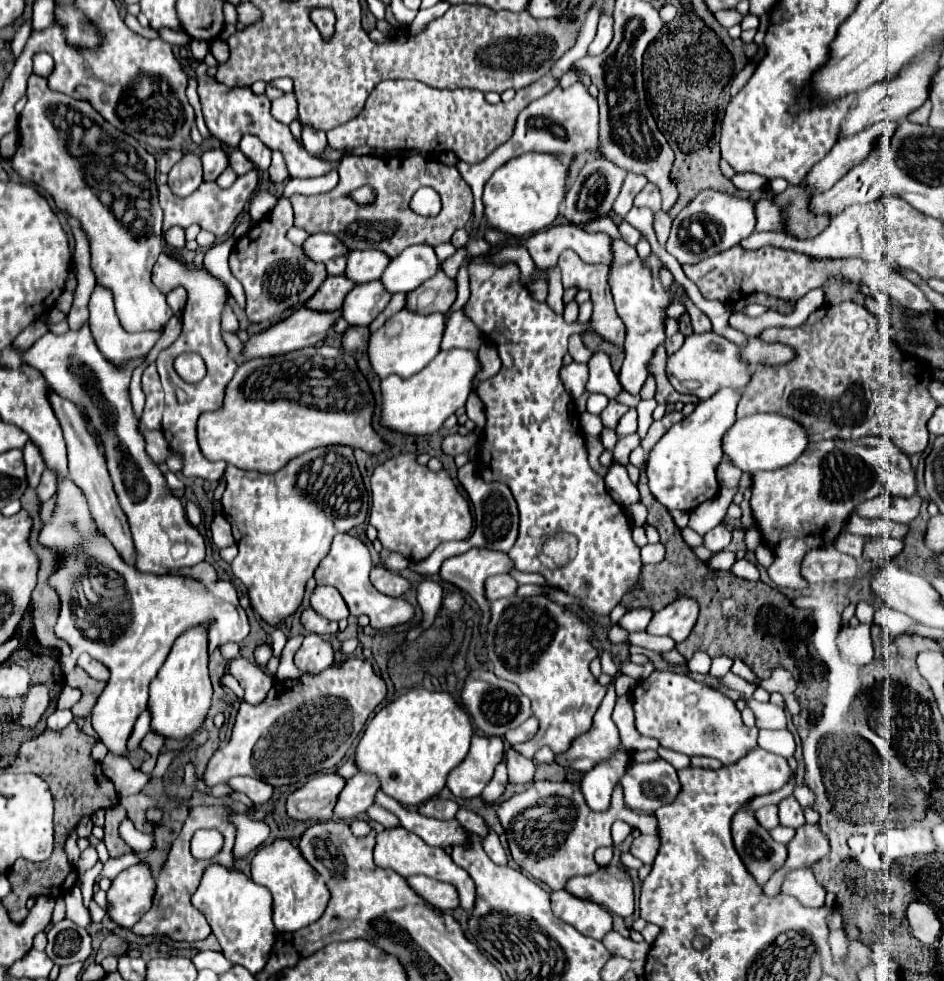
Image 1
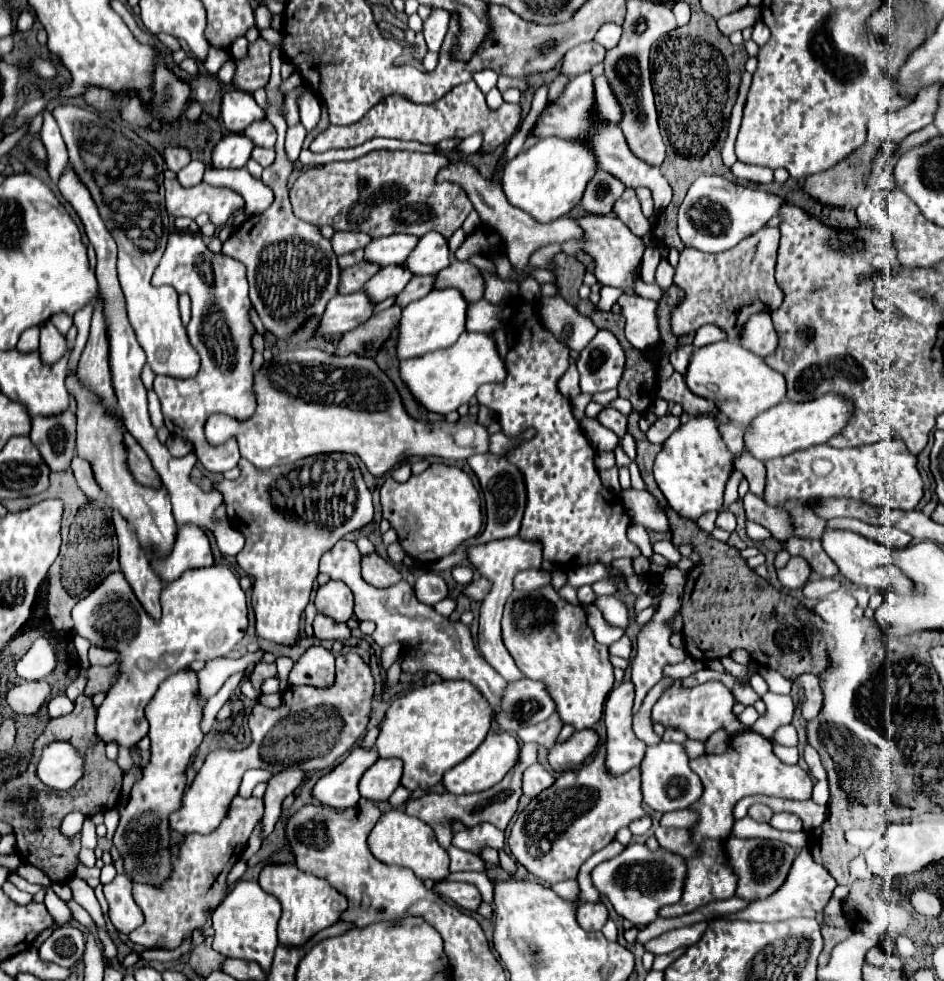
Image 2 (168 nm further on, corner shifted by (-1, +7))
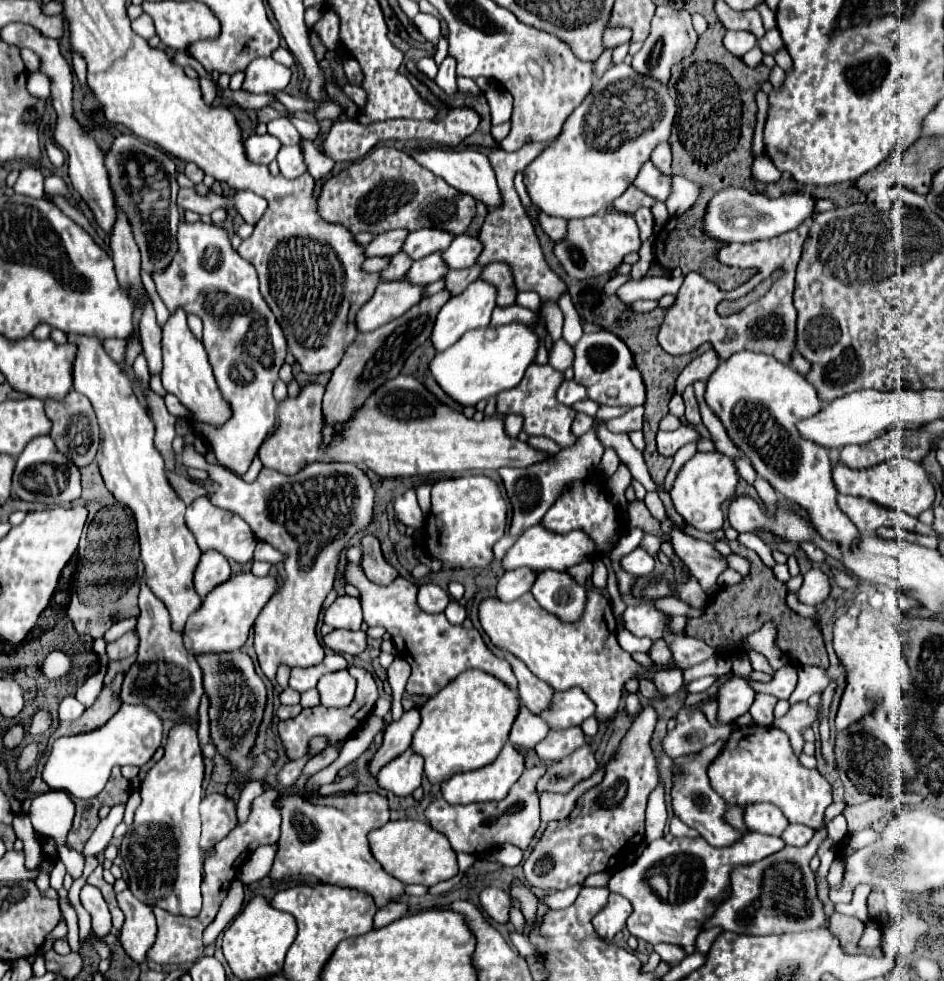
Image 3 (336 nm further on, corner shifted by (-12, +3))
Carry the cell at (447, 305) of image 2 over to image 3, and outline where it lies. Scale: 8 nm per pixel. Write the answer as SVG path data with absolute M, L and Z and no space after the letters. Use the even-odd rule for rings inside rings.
M476 281L470 283L468 289L460 295L450 297L450 301L438 311L436 321L434 321L434 329L432 329L432 347L440 353L444 349L448 349L450 345L454 345L466 331L470 329L480 329L480 327L488 327L490 323L490 313L496 307L496 289L484 281Z

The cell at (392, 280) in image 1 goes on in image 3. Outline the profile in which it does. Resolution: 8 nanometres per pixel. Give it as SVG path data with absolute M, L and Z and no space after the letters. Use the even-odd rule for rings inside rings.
M458 235L450 247L442 251L442 259L448 269L466 269L476 263L476 257L480 255L482 245L478 239L464 235Z

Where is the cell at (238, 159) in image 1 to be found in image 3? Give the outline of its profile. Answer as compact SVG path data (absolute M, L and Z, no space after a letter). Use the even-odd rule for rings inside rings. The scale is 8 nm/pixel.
M290 145L290 147L282 147L278 151L278 167L280 167L280 173L286 177L286 179L294 179L296 175L302 175L306 171L306 165L304 165L304 157L302 157L302 151L298 145Z

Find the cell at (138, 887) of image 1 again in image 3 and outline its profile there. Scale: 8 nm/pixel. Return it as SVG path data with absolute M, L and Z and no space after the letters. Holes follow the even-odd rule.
M130 889L116 895L126 921L120 931L120 943L124 951L138 963L146 961L146 951L156 939L156 919L146 903L140 903Z

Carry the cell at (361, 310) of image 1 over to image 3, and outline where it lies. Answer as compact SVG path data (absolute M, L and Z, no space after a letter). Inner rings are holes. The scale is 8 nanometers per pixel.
M432 253L424 259L418 259L412 263L412 267L408 269L408 273L404 275L404 279L408 279L408 283L416 283L416 285L428 285L434 283L438 279L442 279L442 275L446 273L446 265L440 259L440 253Z

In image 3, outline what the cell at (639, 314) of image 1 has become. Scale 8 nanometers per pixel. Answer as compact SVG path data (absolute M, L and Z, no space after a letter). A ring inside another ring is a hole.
M608 211L594 217L570 219L568 237L554 247L554 253L570 277L590 279L614 271L628 253L638 253L640 245L642 243L638 239L638 227L634 217L618 211Z

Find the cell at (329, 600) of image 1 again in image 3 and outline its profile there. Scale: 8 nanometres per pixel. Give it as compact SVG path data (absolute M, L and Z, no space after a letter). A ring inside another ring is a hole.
M350 595L338 597L324 613L324 623L330 627L342 629L360 629L362 625L362 609L360 601Z

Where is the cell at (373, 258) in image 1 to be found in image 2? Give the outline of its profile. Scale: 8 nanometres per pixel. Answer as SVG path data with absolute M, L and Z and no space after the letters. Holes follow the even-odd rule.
M405 233L373 239L365 247L365 259L369 259L371 263L377 263L381 267L403 265L405 259L409 257L409 253L415 249L417 241L419 241L419 237L405 235Z

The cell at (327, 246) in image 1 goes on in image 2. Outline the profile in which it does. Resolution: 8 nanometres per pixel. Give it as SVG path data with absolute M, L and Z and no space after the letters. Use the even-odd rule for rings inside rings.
M337 231L331 239L333 243L333 251L337 255L345 255L345 253L353 253L361 247L367 247L371 243L373 237L369 237L367 233L341 233Z

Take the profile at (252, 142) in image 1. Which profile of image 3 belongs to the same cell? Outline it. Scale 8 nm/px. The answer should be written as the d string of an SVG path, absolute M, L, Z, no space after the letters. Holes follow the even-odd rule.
M284 117L268 121L268 133L274 135L276 139L280 139L282 145L296 145L296 143L300 141L300 133L298 133L296 127L294 127L288 119L284 119Z

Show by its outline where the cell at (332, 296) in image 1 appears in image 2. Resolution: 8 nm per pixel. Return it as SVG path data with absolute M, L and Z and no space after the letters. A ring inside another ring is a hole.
M359 261L357 265L349 267L349 269L343 269L341 271L341 287L339 287L339 293L353 293L353 291L359 291L363 289L363 285L379 271L381 267L371 263L371 261Z

